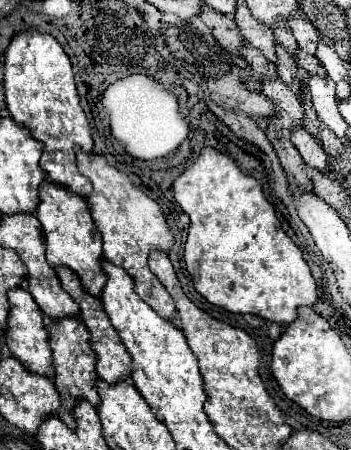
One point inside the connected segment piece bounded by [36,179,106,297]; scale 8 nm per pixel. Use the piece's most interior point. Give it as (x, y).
(71, 239)

